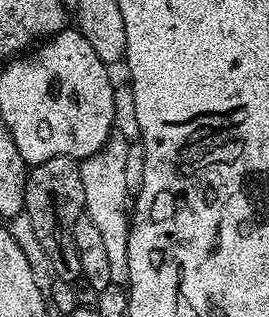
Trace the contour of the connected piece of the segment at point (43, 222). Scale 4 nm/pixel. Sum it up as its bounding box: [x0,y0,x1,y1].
[24,156,86,282]

